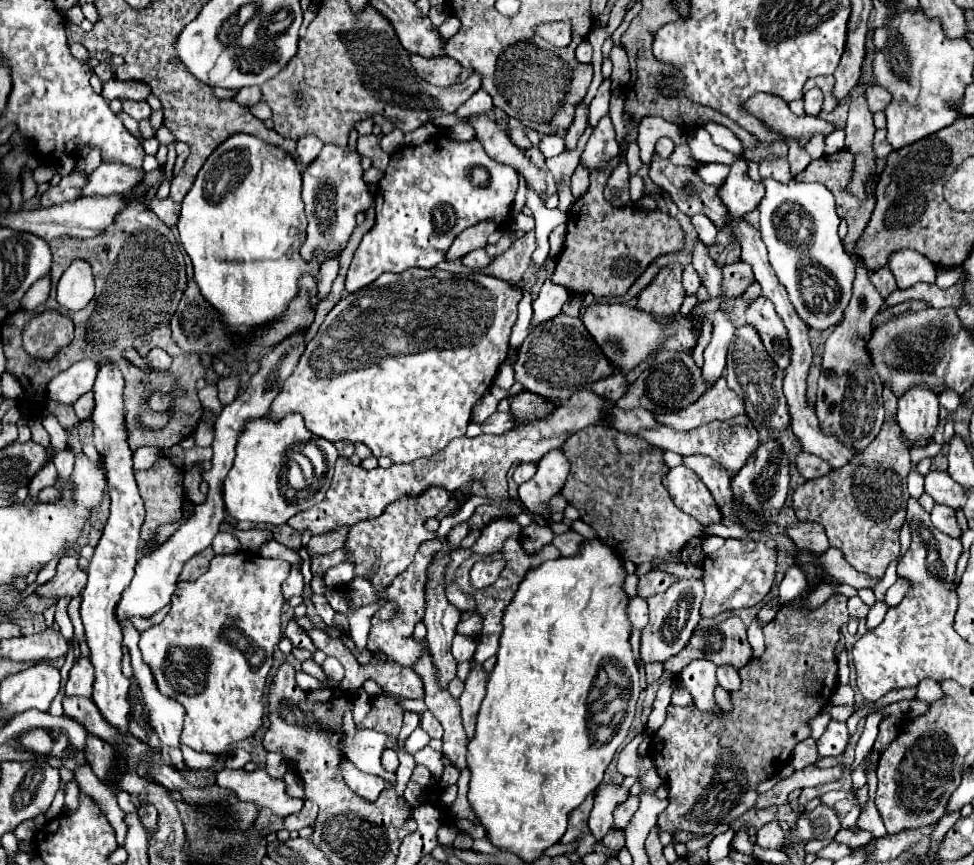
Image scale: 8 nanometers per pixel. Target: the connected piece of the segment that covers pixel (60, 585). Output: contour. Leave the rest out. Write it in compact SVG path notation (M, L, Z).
M64 556L58 562L56 576L50 582L38 586L36 594L40 598L60 598L64 594L78 596L84 586L86 586L86 574L78 568L78 556Z

